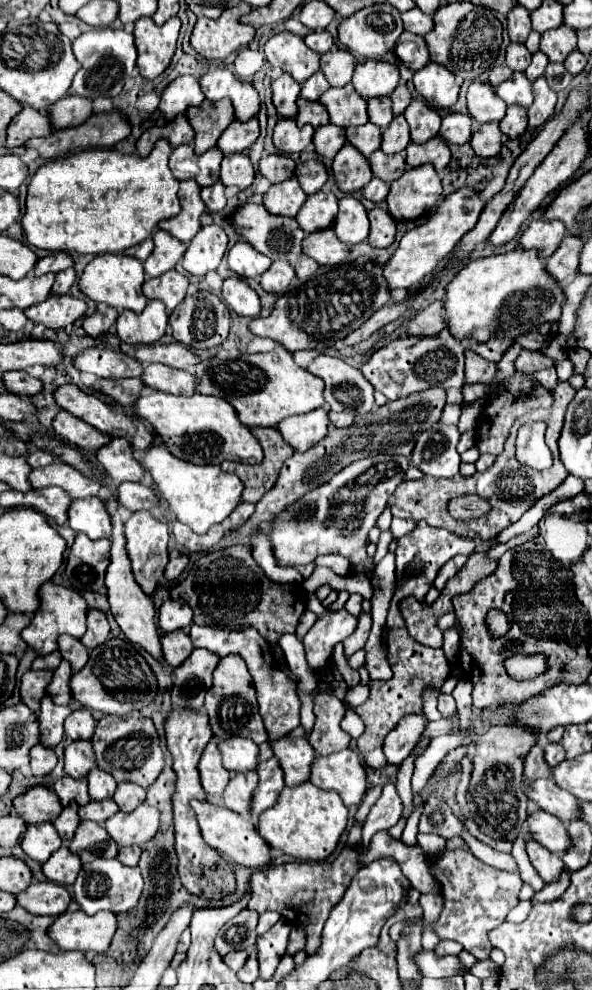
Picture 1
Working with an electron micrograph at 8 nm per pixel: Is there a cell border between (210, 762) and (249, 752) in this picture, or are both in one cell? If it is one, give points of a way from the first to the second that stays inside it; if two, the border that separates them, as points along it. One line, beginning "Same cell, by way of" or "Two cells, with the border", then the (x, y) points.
Two cells, with the border (218, 740), (218, 746), (220, 749), (220, 754), (222, 756), (223, 767), (225, 769), (228, 769), (232, 774)

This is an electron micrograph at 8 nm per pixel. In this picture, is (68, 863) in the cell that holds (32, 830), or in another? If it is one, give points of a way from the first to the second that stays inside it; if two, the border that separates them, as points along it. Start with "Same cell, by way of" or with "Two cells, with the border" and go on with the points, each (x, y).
Two cells, with the border (40, 866), (43, 863), (45, 863), (45, 861), (48, 861), (53, 856), (53, 853), (55, 853), (55, 851), (58, 851), (62, 846), (66, 844)

